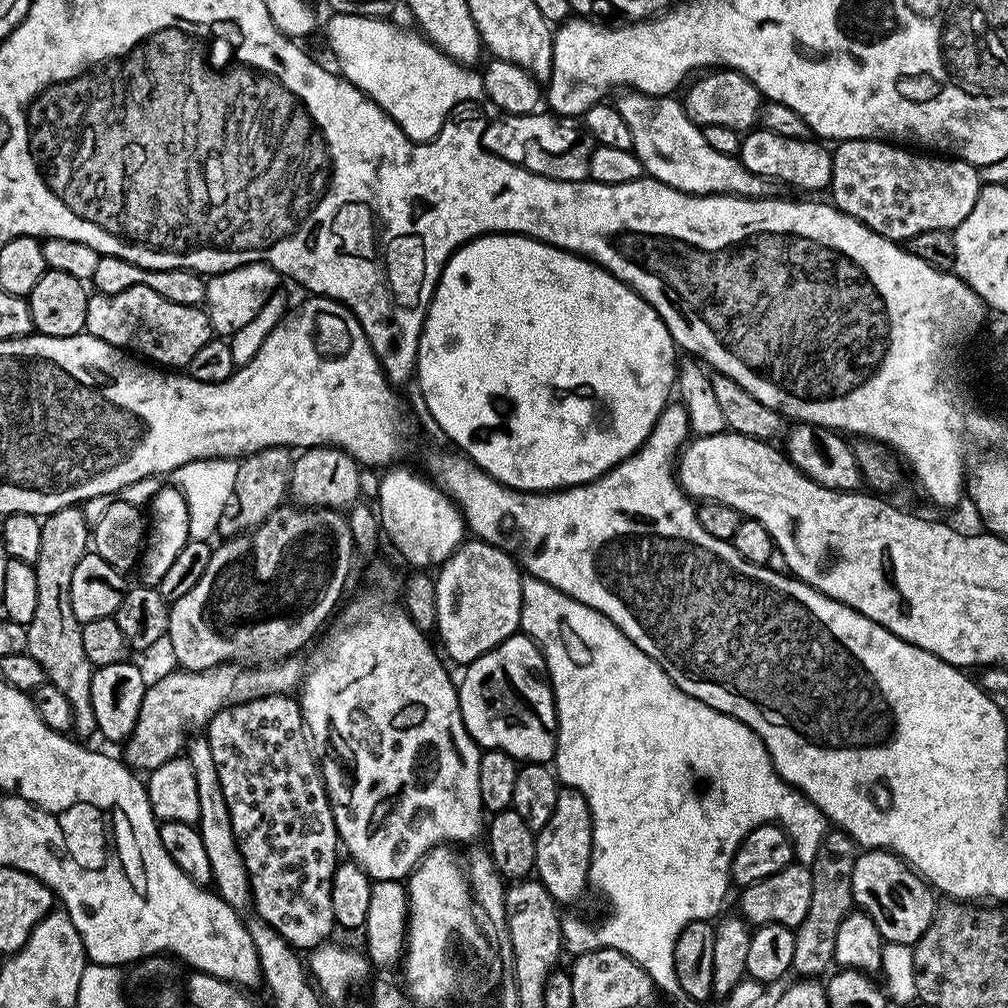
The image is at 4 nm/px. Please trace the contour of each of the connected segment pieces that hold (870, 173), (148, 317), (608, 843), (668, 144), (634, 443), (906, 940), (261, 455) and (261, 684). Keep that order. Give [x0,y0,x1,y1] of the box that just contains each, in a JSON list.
[[831,140,981,242],[86,284,214,370],[519,575,830,997],[614,90,774,198],[414,234,678,492],[852,848,938,946],[216,447,293,539],[122,658,306,774]]

